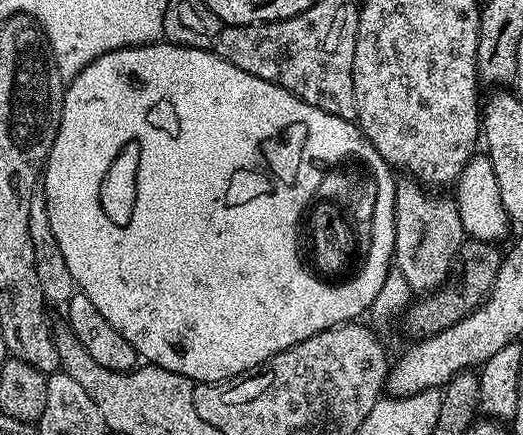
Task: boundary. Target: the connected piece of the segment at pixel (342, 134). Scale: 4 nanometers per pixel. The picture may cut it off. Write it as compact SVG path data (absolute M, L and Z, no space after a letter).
M169 43L133 45L127 49L117 49L100 55L92 63L88 63L88 67L80 70L65 86L62 95L62 122L58 128L56 139L52 143L52 151L48 155L44 172L40 178L40 189L46 195L48 223L52 223L52 235L56 235L56 243L60 247L60 252L64 255L64 263L68 263L68 271L72 271L72 279L75 286L81 293L88 295L88 299L92 299L92 307L96 307L96 311L100 311L100 315L104 315L104 319L108 319L108 323L112 323L112 327L116 327L116 331L120 331L120 335L124 335L124 339L128 339L128 343L132 343L132 347L138 352L139 358L143 362L158 365L161 369L166 369L176 375L184 375L189 381L195 383L209 383L221 381L227 377L241 377L243 373L257 369L260 363L269 359L270 354L282 353L288 345L300 343L320 331L331 329L333 325L344 325L347 321L355 320L359 316L357 313L365 314L376 299L376 295L380 295L380 287L384 287L384 279L386 278L385 272L380 271L373 276L358 273L353 277L346 278L344 281L331 283L321 276L311 273L306 268L303 258L299 256L300 229L297 229L294 224L298 220L300 222L303 220L310 204L310 189L314 189L314 185L318 185L318 176L322 173L322 169L326 169L326 165L330 165L330 161L338 161L338 157L346 157L346 153L359 153L361 157L366 157L366 161L370 161L369 176L371 178L376 179L380 175L381 169L385 168L385 161L379 155L379 152L376 151L376 147L370 145L355 122L345 121L336 115L328 115L328 111L320 111L320 107L312 107L308 103L304 103L299 97L292 95L284 87L280 87L271 81L260 79L248 71L240 71L240 67L232 67L232 63L228 63L210 49L189 49L183 45Z

